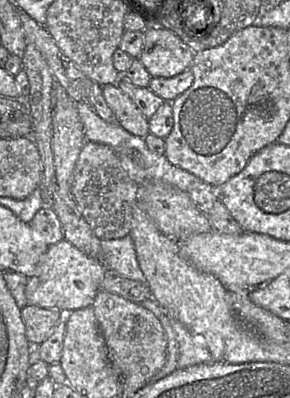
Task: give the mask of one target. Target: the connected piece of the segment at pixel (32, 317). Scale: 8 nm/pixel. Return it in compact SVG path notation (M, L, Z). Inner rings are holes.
M26 305L20 309L25 325L25 335L31 345L39 345L45 341L54 327L71 313L64 316L59 310Z

